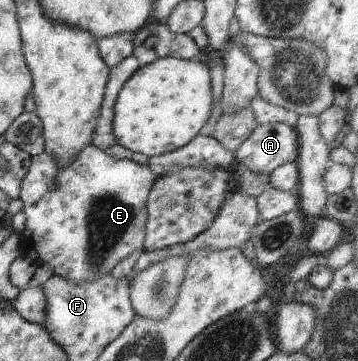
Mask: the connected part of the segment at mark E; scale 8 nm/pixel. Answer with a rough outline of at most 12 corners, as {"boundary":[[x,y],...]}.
{"boundary":[[31,157],[20,252],[92,281],[144,248],[156,174]]}

